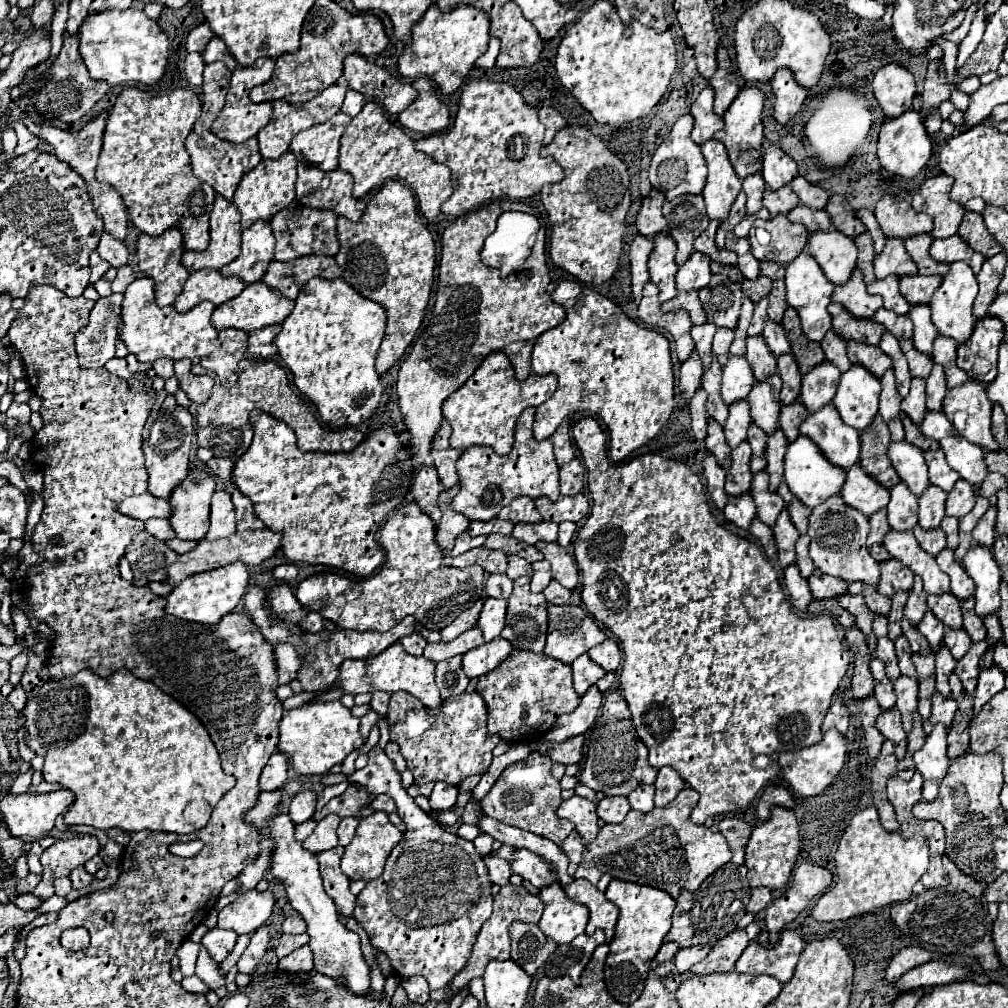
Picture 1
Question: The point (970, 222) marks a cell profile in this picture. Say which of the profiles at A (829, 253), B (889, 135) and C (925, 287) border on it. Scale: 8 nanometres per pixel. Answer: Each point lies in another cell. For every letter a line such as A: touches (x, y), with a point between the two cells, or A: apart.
A: apart
B: apart
C: apart

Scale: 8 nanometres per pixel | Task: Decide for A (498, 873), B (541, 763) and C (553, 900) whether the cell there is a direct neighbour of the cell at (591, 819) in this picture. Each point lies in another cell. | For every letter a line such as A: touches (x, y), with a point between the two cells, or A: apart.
A: apart
B: touches (564, 818)
C: apart

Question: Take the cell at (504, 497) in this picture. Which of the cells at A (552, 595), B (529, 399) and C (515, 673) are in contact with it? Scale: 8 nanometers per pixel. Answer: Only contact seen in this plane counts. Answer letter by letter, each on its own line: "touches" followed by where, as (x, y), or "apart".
A: apart
B: touches (513, 441)
C: apart

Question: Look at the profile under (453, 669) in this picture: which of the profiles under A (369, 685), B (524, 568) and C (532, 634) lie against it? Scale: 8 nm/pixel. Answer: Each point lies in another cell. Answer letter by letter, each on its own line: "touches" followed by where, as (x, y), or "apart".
A: touches (436, 684)
B: apart
C: apart

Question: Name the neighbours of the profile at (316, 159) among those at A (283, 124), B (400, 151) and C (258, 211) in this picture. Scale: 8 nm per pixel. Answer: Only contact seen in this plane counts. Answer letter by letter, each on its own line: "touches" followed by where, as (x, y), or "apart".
A: touches (309, 128)
B: touches (339, 142)
C: touches (293, 155)

